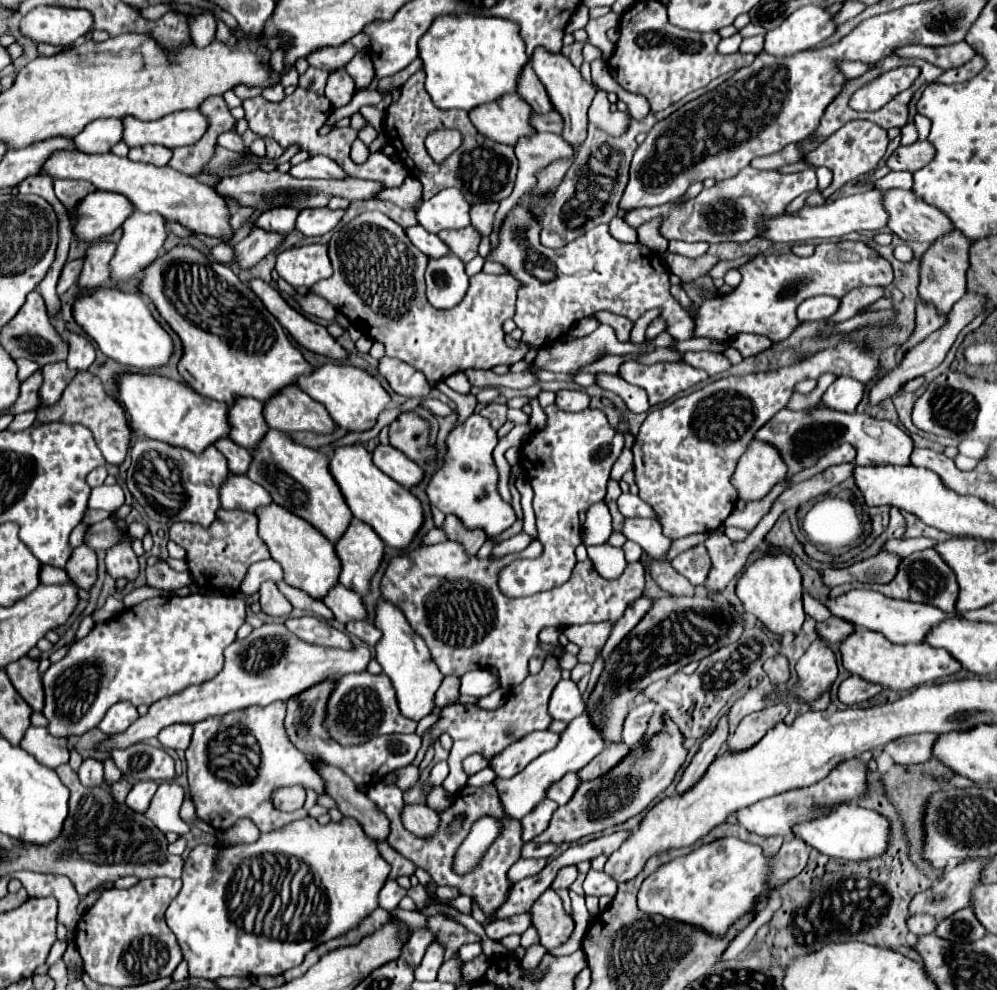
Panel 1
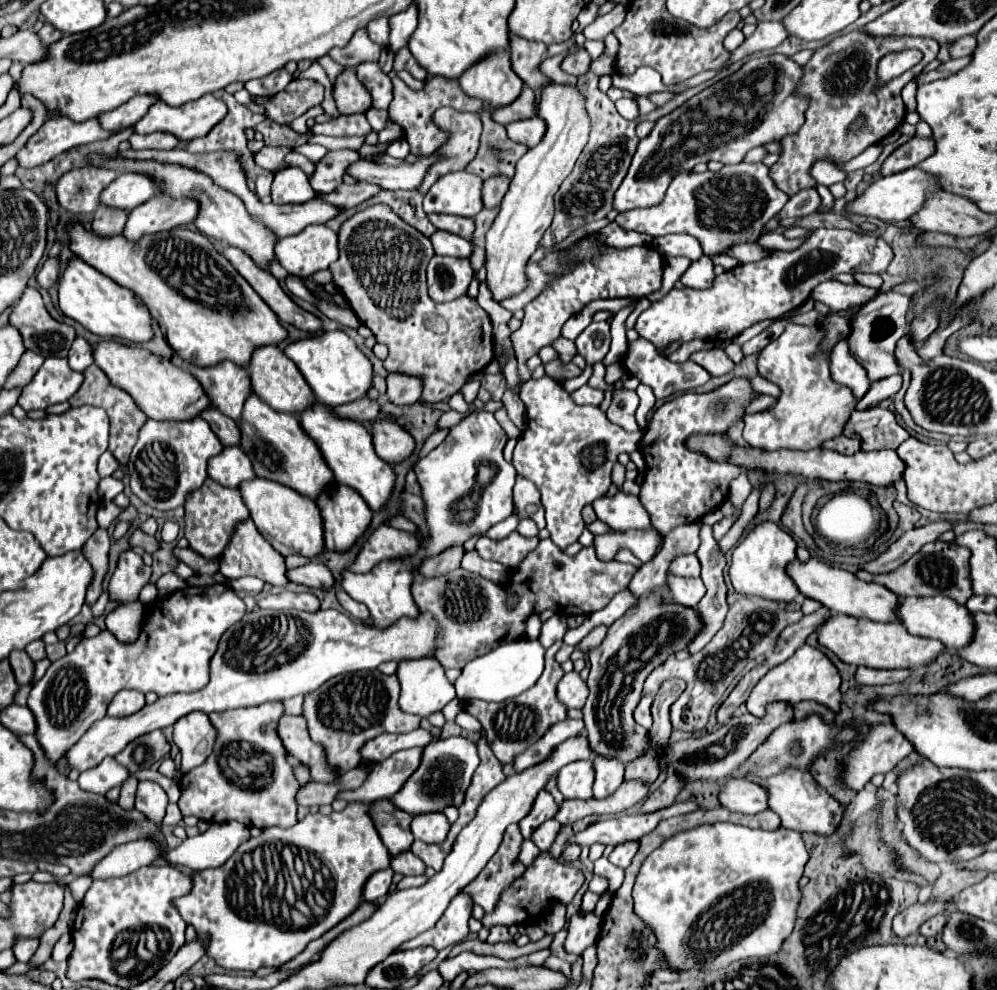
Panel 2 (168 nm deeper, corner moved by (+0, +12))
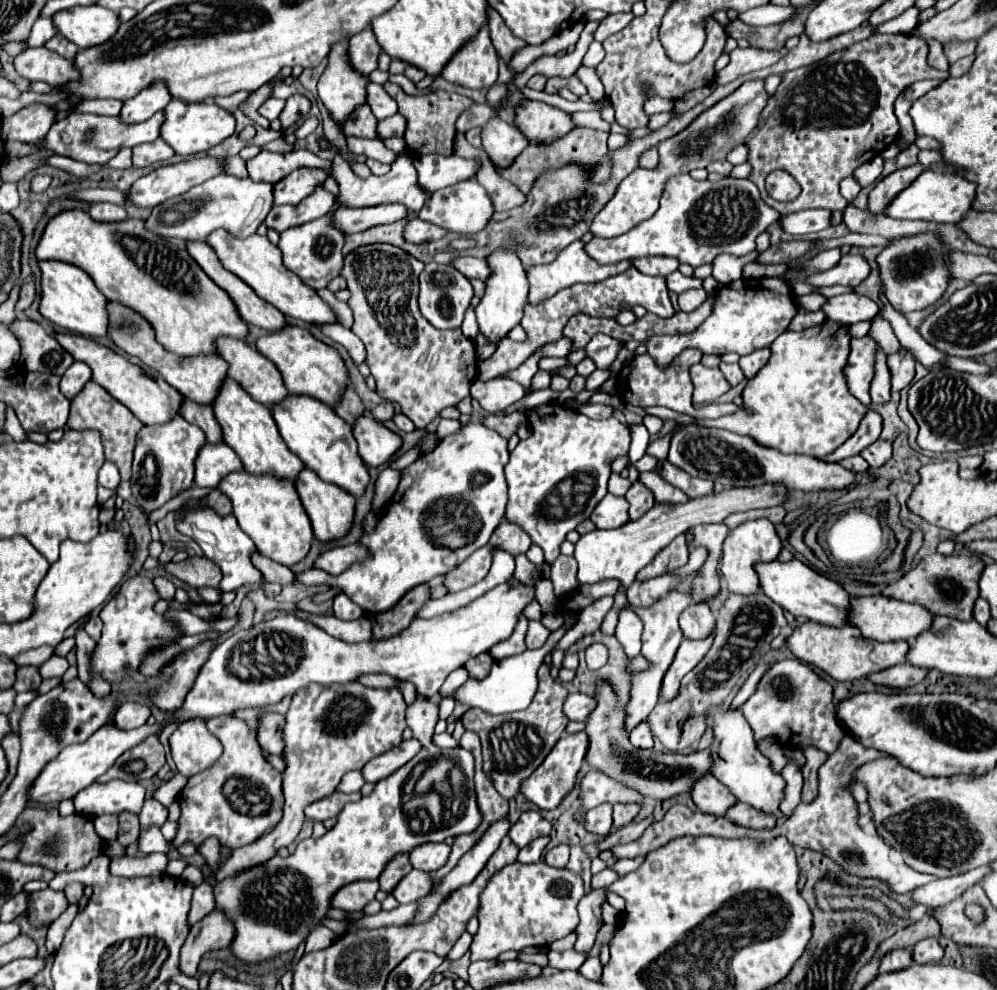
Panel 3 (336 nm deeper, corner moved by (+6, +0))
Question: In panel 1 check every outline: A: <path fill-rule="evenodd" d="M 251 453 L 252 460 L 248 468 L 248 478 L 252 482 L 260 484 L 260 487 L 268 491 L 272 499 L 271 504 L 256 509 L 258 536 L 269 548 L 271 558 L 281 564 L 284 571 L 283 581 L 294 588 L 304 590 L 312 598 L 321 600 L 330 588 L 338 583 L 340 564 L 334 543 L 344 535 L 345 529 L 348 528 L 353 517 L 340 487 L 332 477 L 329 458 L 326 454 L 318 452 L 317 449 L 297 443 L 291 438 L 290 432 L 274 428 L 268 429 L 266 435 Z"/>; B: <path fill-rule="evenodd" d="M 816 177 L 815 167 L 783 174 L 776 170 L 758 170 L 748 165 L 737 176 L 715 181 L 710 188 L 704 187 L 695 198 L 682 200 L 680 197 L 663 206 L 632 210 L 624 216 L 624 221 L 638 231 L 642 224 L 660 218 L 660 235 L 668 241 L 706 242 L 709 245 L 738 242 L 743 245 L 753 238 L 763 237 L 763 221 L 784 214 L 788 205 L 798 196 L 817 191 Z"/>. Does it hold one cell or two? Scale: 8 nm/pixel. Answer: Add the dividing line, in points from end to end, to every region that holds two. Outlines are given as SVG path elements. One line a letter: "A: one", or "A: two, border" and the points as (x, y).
A: two, border (272, 502), (274, 501), (309, 521), (333, 543)
B: one

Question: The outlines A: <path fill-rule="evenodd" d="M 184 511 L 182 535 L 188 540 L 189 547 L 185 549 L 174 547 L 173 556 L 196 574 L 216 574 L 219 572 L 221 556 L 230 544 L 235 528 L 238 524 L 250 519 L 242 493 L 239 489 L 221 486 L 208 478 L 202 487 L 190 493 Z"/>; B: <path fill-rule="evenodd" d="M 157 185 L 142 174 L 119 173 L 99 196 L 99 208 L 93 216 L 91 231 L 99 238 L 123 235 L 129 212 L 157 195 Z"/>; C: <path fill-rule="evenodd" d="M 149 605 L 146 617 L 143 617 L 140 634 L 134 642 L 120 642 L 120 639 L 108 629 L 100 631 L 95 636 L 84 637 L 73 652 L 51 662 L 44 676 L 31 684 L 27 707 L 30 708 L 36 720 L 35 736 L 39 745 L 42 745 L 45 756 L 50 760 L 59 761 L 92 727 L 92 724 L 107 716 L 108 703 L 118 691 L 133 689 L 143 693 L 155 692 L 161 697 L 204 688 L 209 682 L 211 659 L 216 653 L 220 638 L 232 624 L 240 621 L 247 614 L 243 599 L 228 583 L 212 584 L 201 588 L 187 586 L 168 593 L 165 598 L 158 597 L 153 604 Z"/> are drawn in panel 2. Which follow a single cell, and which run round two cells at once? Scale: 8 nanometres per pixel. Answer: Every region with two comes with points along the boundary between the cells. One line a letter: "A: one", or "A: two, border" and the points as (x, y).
A: two, border (189, 547), (206, 559), (216, 559), (218, 561)
B: two, border (99, 207), (111, 207), (125, 210), (128, 213)
C: one

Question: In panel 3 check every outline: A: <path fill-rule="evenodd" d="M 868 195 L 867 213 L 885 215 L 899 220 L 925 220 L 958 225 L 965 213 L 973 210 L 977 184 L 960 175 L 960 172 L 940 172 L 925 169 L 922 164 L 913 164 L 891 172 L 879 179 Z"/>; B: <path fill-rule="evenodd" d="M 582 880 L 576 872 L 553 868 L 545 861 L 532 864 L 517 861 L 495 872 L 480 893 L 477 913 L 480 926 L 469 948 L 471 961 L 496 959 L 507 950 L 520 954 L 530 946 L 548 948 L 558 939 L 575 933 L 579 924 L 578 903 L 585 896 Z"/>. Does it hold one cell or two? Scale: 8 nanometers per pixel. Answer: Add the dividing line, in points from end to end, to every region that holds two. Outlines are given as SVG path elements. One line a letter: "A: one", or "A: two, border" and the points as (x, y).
A: two, border (924, 168), (883, 209), (884, 214)
B: one

